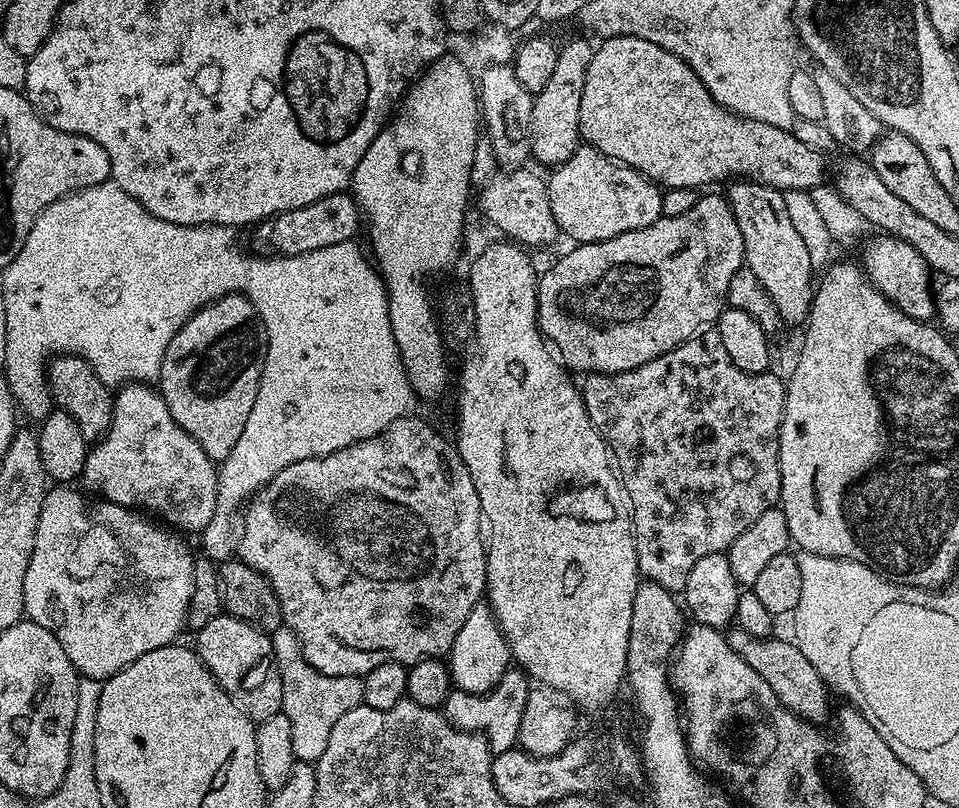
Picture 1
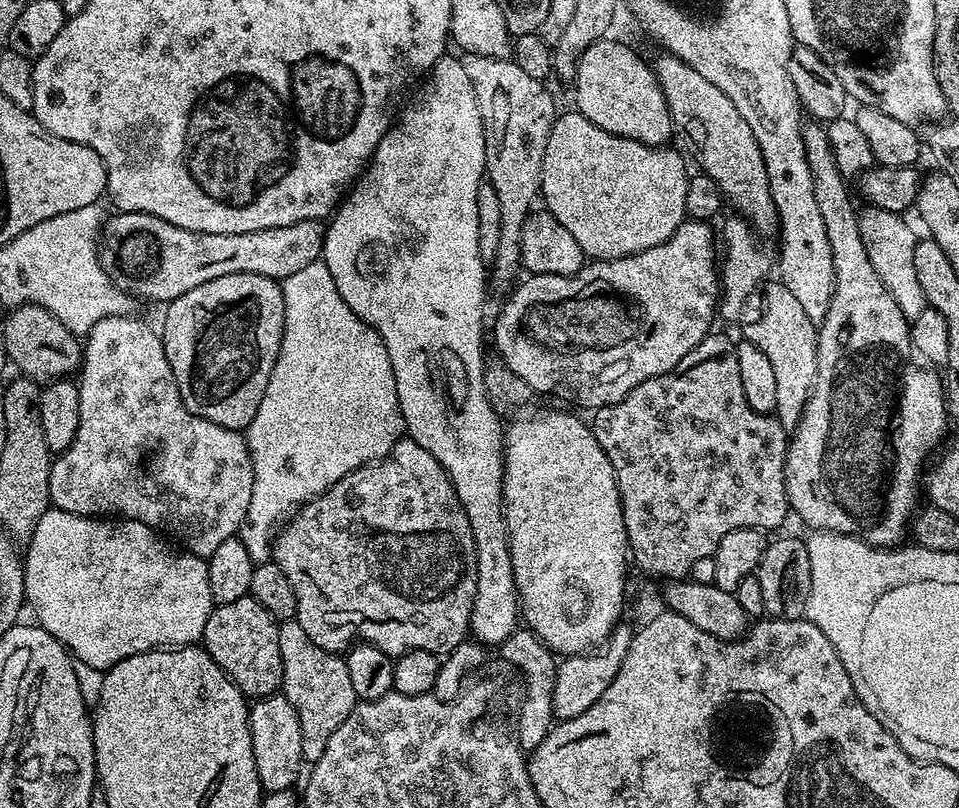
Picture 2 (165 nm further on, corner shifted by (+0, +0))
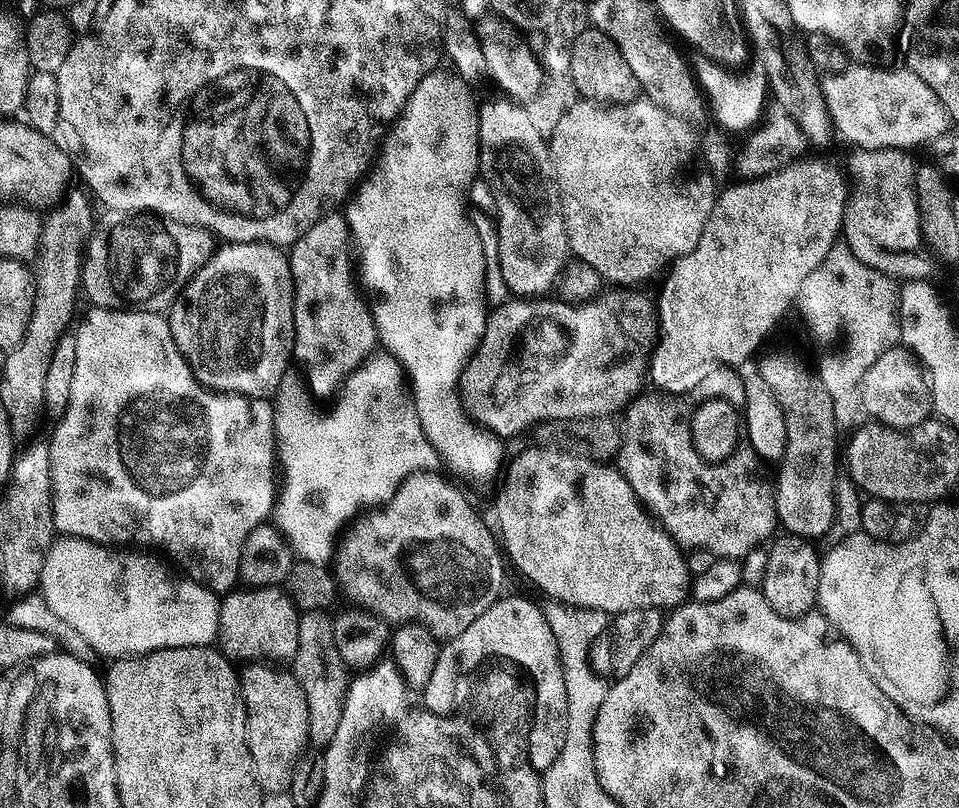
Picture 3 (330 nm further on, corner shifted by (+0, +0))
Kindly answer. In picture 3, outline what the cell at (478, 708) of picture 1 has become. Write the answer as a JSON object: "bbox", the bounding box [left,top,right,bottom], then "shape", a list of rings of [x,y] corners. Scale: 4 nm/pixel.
{"bbox":[422,595,566,774],"shape":[[[501,595],[500,599],[492,603],[490,610],[486,610],[486,614],[474,618],[474,622],[470,622],[470,626],[466,626],[462,634],[447,641],[441,647],[438,662],[430,673],[430,682],[426,682],[422,690],[423,707],[439,716],[449,715],[453,711],[452,699],[456,696],[456,683],[459,682],[460,675],[470,671],[471,668],[478,667],[487,656],[505,656],[506,659],[521,664],[536,683],[534,711],[530,717],[528,729],[528,761],[532,763],[535,772],[542,774],[550,766],[554,766],[554,761],[562,750],[562,742],[566,742],[566,678],[562,678],[562,662],[558,654],[558,642],[554,638],[554,630],[550,630],[550,622],[546,622],[543,607],[539,603],[536,605],[534,601],[527,600],[524,596]]]}

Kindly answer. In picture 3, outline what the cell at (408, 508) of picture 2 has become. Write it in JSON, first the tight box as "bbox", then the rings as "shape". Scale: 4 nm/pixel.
{"bbox":[334,470,506,642],"shape":[[[425,470],[408,476],[398,485],[396,493],[392,497],[379,506],[357,515],[343,529],[342,535],[339,537],[338,543],[334,548],[334,565],[336,564],[334,580],[338,585],[339,591],[341,588],[344,591],[345,598],[352,603],[349,605],[366,612],[372,612],[373,615],[388,621],[389,625],[392,626],[421,624],[422,626],[426,626],[426,630],[430,630],[430,634],[434,634],[437,640],[447,642],[453,640],[458,634],[462,634],[462,630],[466,630],[466,626],[470,626],[470,622],[474,622],[474,618],[486,614],[486,610],[490,610],[492,603],[500,599],[502,595],[502,589],[500,587],[504,584],[504,564],[506,568],[506,560],[502,555],[501,545],[498,543],[490,524],[490,529],[488,529],[487,522],[472,509],[471,502],[450,481],[443,480],[438,473],[439,471],[436,470]]]}

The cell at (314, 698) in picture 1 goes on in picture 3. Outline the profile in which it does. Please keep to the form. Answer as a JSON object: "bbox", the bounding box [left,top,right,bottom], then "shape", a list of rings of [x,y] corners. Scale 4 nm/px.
{"bbox":[290,611,350,750],"shape":[[[327,611],[300,612],[298,648],[296,657],[290,661],[290,671],[298,686],[302,686],[302,694],[306,694],[309,745],[313,749],[323,750],[338,731],[350,679],[349,669],[345,668],[338,654],[338,646],[334,646],[332,616]]]}

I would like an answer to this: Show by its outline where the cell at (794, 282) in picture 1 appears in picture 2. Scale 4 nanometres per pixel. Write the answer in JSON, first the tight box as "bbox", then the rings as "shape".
{"bbox":[654,54,778,233],"shape":[[[660,54],[656,62],[654,60],[654,71],[670,110],[672,127],[677,133],[684,132],[685,138],[692,143],[700,163],[699,171],[716,180],[721,197],[727,203],[729,200],[757,233],[775,233],[778,217],[770,194],[766,162],[754,138],[754,130],[746,126],[746,118],[738,114],[738,106],[734,106],[714,82],[702,78],[698,70],[690,70],[690,66],[678,58]]]}

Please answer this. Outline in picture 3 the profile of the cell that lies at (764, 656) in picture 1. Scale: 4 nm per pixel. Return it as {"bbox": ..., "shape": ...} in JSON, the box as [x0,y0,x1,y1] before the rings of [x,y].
{"bbox":[495,447,694,614],"shape":[[[531,447],[525,452],[518,453],[513,460],[511,457],[507,461],[506,471],[502,476],[504,485],[501,486],[500,493],[496,496],[497,525],[495,524],[495,527],[498,529],[499,543],[510,561],[511,567],[513,564],[534,587],[541,588],[546,594],[545,597],[558,600],[562,604],[573,604],[575,608],[597,608],[609,614],[625,612],[626,610],[642,610],[643,608],[671,610],[679,608],[689,599],[694,577],[687,570],[685,553],[680,545],[675,544],[668,537],[668,533],[659,527],[655,519],[649,515],[644,505],[634,494],[634,490],[630,490],[630,482],[626,482],[626,478],[620,473],[619,468],[609,466],[599,460],[587,460],[586,458],[578,458],[574,454],[553,452],[551,448]]]}

